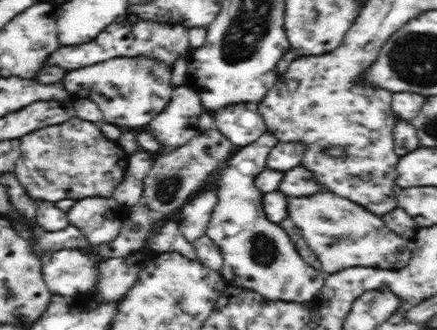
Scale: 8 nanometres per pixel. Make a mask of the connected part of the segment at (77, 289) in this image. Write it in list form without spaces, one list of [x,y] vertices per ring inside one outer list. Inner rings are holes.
[[[79,249],[45,251],[40,256],[42,277],[53,295],[74,297],[93,292],[98,279],[98,258]]]

